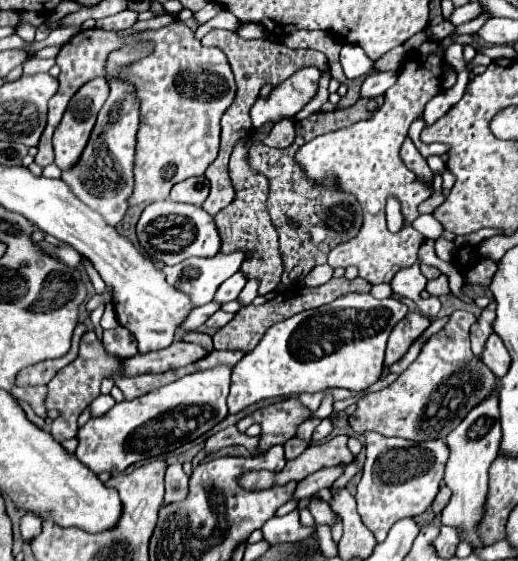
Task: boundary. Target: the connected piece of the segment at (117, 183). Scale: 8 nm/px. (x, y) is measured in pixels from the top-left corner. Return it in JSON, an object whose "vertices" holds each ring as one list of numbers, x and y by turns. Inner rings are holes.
{"vertices":[[110,78,108,86,110,86,110,96,108,96,106,104,102,106,102,110,98,112,98,120,96,120,96,126,90,134,86,150,82,152,82,158,78,158,78,162,70,170,62,172,62,180,74,190,74,194,86,206,100,212,110,226,116,226,124,218,124,214,128,210,126,200,134,192,134,172,132,172,132,168,134,168,134,152,136,152,136,132,138,132,138,126,140,126,140,102,138,102,138,96,134,94,134,84,132,82,128,82,124,78]]}

